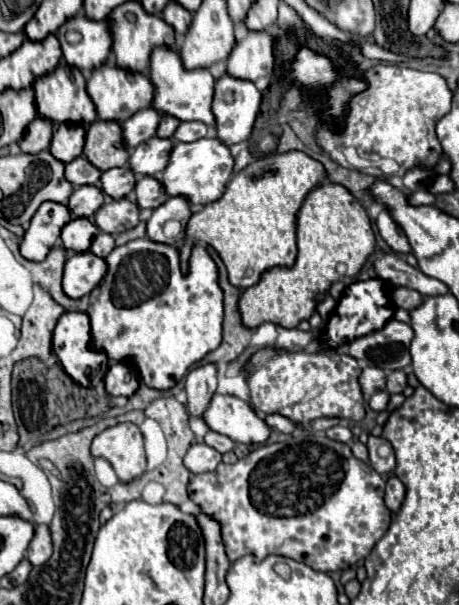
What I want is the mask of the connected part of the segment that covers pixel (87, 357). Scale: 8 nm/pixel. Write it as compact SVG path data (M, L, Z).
M65 312L59 318L53 336L53 352L57 354L65 372L81 386L97 386L105 378L105 372L109 370L107 354L91 348L91 324L85 312Z

